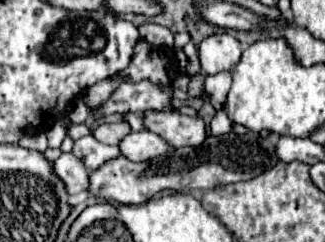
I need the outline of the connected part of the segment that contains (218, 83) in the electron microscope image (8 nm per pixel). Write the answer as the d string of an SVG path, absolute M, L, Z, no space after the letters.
M229 71L205 77L205 91L207 91L209 101L215 107L215 111L223 109L225 93L229 93L229 85L231 85L231 73Z

